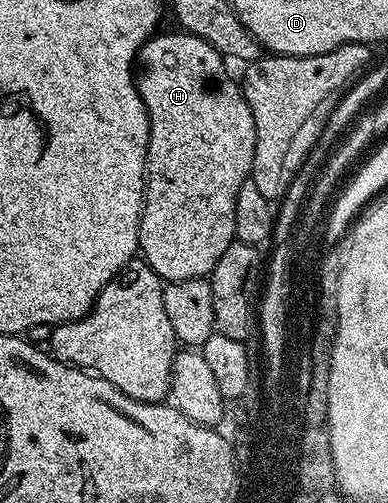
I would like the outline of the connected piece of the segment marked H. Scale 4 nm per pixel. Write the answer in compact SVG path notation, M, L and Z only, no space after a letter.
M185 31L177 32L159 32L142 46L140 72L136 77L138 94L142 96L142 102L150 120L150 138L148 139L148 151L146 152L146 195L142 203L138 247L141 260L145 261L151 271L166 283L187 281L197 277L209 278L211 271L214 270L216 263L220 259L220 255L224 255L224 251L228 251L228 247L235 241L236 195L240 195L240 187L251 176L254 167L254 152L256 151L256 123L252 119L252 111L248 107L246 96L242 93L241 84L237 80L233 81L230 78L230 73L226 70L227 62L222 54L217 53L208 42L196 35Z

